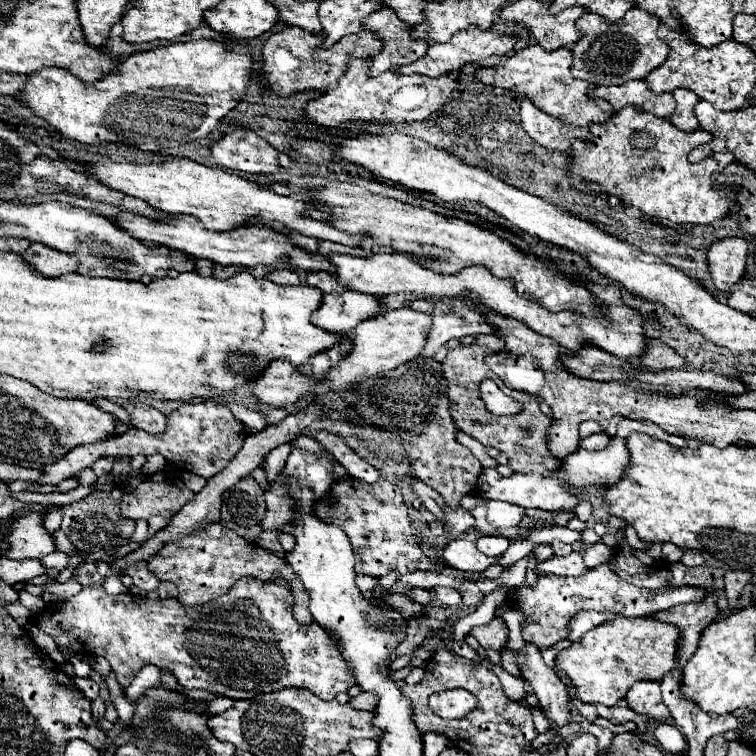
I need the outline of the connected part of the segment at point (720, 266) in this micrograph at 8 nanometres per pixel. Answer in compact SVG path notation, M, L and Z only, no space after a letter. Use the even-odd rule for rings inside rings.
M723 238L707 248L707 264L713 284L719 292L727 292L745 274L747 242L743 238Z

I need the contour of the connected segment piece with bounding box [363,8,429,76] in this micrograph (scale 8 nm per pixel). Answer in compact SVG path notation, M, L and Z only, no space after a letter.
M381 8L367 16L363 26L383 42L381 52L369 64L369 76L379 76L391 68L411 64L427 52L429 42L413 40L407 24L403 24L389 8Z

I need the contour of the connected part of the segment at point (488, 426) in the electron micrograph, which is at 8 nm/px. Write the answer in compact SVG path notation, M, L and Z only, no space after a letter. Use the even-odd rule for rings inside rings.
M481 334L475 338L473 344L457 346L455 350L447 352L441 368L443 368L443 376L447 380L447 398L449 398L451 418L461 432L473 436L483 446L493 446L499 452L507 454L511 470L515 470L515 472L519 472L519 470L539 472L539 474L555 472L561 466L561 462L555 460L547 450L547 428L551 424L551 418L539 410L537 398L525 394L525 392L505 388L505 392L509 396L515 396L515 400L519 400L523 404L523 410L515 416L495 416L485 408L485 404L479 396L481 380L493 378L493 372L485 364L485 356L493 354L493 352L501 352L501 350L503 350L503 340L499 336Z

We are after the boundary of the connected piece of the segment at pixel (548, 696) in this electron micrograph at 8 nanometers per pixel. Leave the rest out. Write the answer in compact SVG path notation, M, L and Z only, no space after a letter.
M525 642L525 646L517 654L517 668L519 668L521 678L529 682L537 700L541 702L541 712L553 722L545 734L541 734L533 740L531 748L525 750L525 754L527 754L527 752L533 752L533 750L549 744L549 738L557 732L557 726L569 724L571 712L567 708L567 704L569 704L567 686L557 676L557 670L543 662L541 650L535 644Z

